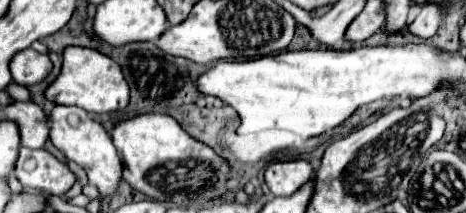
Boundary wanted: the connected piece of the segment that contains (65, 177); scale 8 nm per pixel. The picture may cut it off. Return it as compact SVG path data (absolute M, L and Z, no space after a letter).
M22 147L16 165L18 181L24 187L42 193L64 195L76 181L76 175L46 149Z

